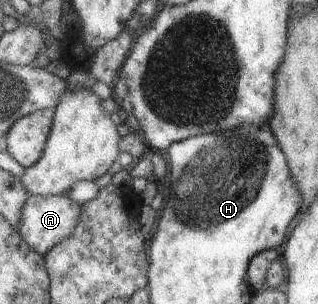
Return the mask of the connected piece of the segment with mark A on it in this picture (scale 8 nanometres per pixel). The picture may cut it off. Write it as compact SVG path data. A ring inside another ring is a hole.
M28 194L28 199L22 205L20 223L18 223L16 229L20 237L36 253L44 256L50 251L50 247L58 245L60 241L64 241L66 237L70 237L74 233L74 227L78 225L78 219L80 219L80 213L82 213L82 205L76 203L76 201L70 201L66 196L50 195L50 197L42 197L42 195Z

